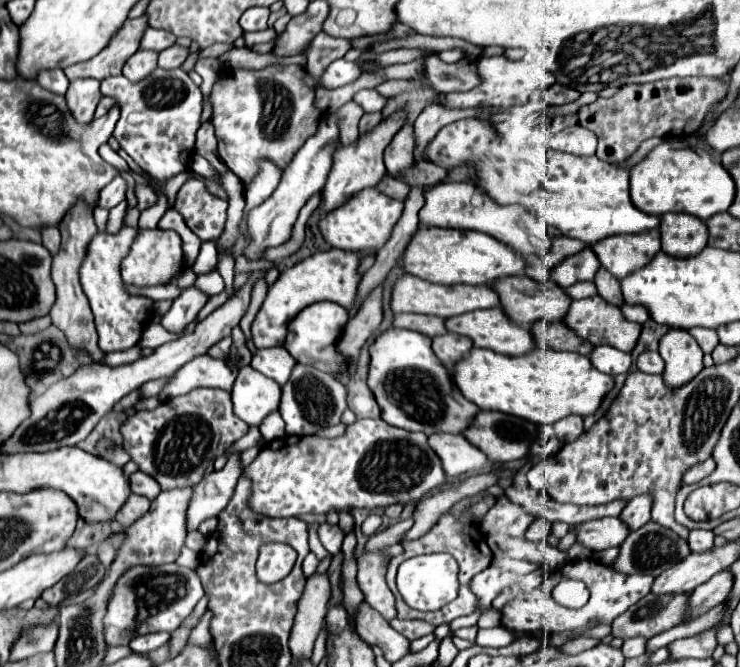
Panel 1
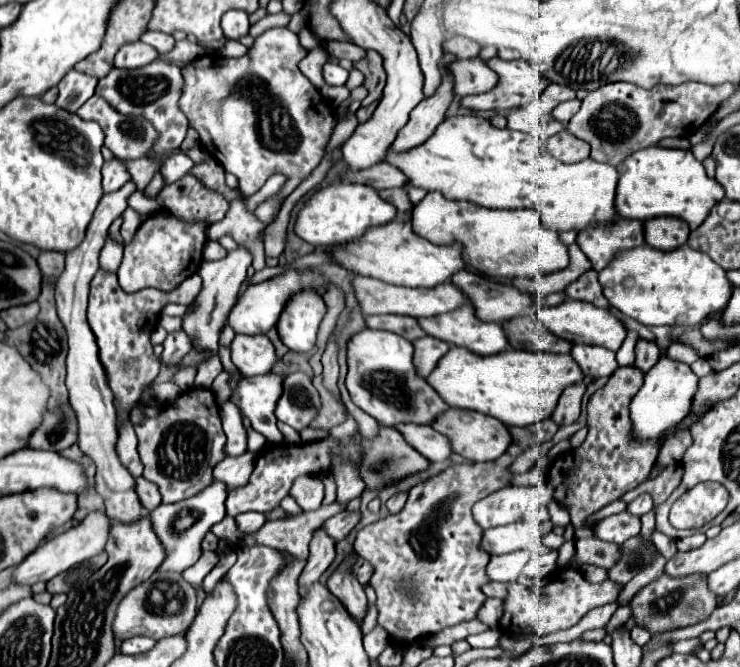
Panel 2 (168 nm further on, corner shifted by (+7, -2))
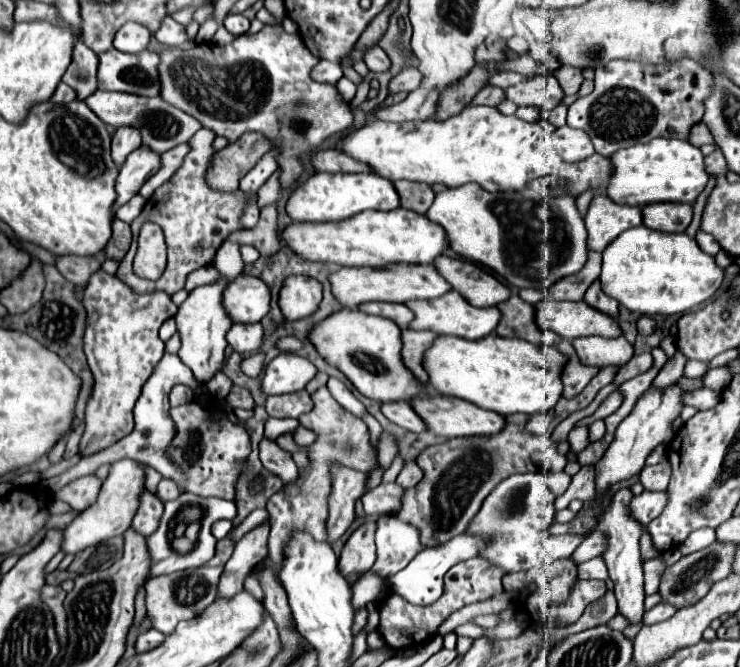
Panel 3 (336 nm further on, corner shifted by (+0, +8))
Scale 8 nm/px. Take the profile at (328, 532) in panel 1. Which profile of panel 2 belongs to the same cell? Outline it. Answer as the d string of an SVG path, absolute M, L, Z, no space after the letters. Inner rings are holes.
M344 510L344 512L328 518L328 520L324 522L324 528L326 528L326 532L332 534L336 540L344 540L358 522L360 522L360 510L358 510L358 512L352 512L352 514L350 514L348 510Z

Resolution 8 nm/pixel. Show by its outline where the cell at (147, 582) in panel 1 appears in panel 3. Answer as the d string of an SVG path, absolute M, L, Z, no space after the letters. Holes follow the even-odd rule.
M199 566L167 576L149 578L145 582L145 608L151 626L163 634L171 634L181 620L193 620L195 616L199 616L209 604L215 602L215 584L221 572L223 572L221 568Z

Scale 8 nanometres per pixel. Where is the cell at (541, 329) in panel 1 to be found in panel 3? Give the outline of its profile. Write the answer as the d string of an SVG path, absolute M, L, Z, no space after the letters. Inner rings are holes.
M513 294L507 302L501 302L497 308L501 310L501 322L495 334L505 336L505 338L517 336L537 346L549 342L549 336L545 336L545 332L539 330L539 324L535 324L533 304L527 304L517 294Z

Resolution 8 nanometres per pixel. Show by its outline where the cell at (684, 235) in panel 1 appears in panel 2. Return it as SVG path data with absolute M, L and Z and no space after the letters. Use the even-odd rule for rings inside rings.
M660 216L644 222L644 242L656 250L674 250L686 244L688 236L690 228L680 218Z

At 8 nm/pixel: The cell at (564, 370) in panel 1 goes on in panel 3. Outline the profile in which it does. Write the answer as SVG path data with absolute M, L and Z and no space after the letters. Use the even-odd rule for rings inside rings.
M489 334L481 340L463 340L457 336L439 336L425 354L425 370L429 384L443 396L455 396L485 410L509 414L539 414L549 412L561 398L561 372L569 356L549 346L547 352L537 344L527 344L521 338L501 338Z

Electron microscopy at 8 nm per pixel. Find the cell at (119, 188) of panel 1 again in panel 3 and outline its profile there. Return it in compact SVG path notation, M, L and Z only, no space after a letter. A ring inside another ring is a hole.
M119 128L113 136L113 144L111 144L111 158L117 166L121 166L127 156L137 150L141 146L141 138L139 132L133 128Z

